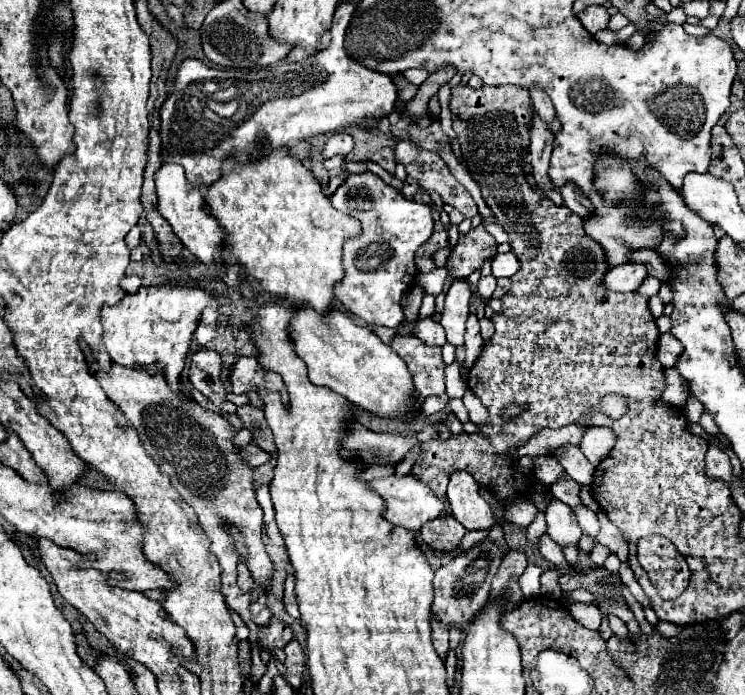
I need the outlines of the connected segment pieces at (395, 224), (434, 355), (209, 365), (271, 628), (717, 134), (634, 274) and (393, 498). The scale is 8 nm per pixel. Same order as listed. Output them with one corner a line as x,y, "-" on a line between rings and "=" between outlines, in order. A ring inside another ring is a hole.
373,173
349,175
333,193
335,209
349,213
361,221
363,235
343,243
343,279
333,287
333,295
347,311
361,317
369,325
399,327
403,323
401,297
415,281
415,251
433,233
431,209
417,201
407,201
401,193
385,185
=
395,335
391,347
407,363
413,377
413,387
419,401
419,411
429,395
445,393
445,363
441,359
441,347
429,347
417,341
413,335
=
199,349
197,353
191,355
189,363
189,381
197,391
201,391
217,409
221,401
227,401
227,389
225,383
221,381
221,371
223,371
223,359
217,351
213,349
=
271,617
271,623
261,633
261,643
267,649
275,649
275,647
283,649
291,639
293,639
291,627
277,617
=
717,125
715,129
713,129
713,139
711,139
711,147
713,147
713,151
723,151
721,149
721,145
727,145
727,141
729,141
729,135
727,135
727,131
721,127
721,125
=
625,263
619,267
611,267
611,271
605,275
605,285
609,291
629,293
637,291
647,277
649,273
643,263
=
391,475
391,477
383,477
383,479
373,479
373,481
369,481
367,487
385,501
383,517
387,521
393,521
393,525
405,527
409,531
419,531
427,521
441,515
443,501
427,485
421,485
421,481
417,481
417,477
413,477
413,475
405,475
405,477

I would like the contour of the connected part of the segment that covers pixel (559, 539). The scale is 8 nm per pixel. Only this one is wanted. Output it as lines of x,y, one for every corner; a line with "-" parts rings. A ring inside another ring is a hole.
551,497
545,511
545,519
547,519
547,535
559,547
579,545
579,539
583,533
581,533
581,527
577,525
575,513
565,503

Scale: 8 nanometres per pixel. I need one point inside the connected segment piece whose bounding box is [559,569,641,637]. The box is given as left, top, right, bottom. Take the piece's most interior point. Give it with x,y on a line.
607,588

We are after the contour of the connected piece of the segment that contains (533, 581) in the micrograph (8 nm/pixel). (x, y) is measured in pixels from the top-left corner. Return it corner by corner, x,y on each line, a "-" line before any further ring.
529,564
519,578
519,585
526,600
531,597
541,596
540,576
542,572
542,569
539,567

